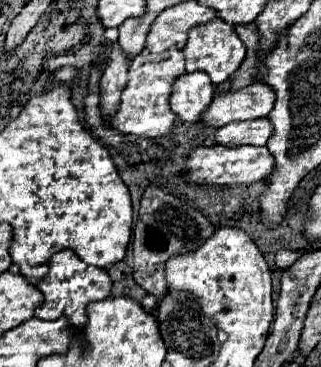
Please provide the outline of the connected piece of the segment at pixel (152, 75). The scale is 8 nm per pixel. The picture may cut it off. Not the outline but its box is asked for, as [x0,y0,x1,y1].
[110,43,184,137]

